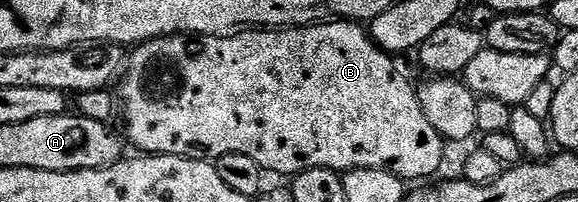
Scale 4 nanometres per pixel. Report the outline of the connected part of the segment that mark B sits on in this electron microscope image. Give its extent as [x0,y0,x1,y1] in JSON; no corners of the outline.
[119,19,447,183]

